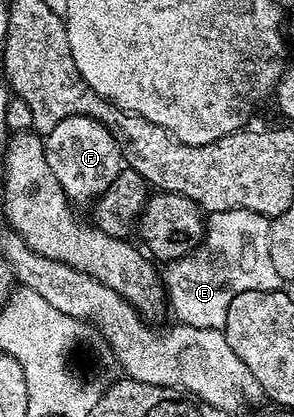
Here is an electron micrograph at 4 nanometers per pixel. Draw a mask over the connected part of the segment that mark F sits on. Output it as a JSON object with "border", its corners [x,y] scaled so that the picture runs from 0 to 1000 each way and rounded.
{"border":[[[231,281],[201,295],[150,331],[153,379],[201,429],[201,448],[238,484],[313,484],[364,458],[412,417],[418,388],[398,338],[374,324],[361,300],[344,300],[316,281]]]}

